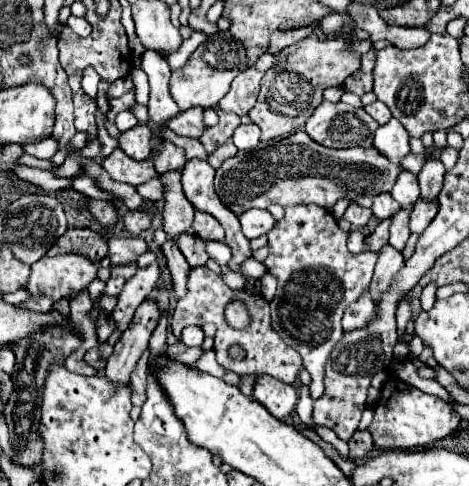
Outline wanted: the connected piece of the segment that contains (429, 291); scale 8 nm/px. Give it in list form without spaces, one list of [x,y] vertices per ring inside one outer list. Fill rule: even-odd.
[[[428,284],[428,286],[422,290],[422,296],[420,296],[420,300],[422,300],[422,310],[430,310],[430,308],[434,306],[434,294],[436,294],[436,288],[438,288],[438,286]]]

